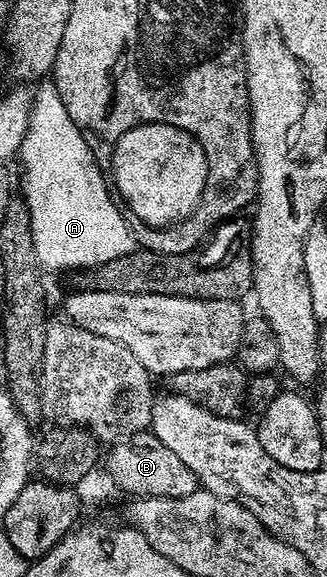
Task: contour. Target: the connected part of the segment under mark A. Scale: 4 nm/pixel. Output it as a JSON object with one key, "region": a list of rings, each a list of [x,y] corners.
{"region":[[[45,82],[41,89],[33,92],[33,105],[29,107],[29,125],[21,143],[21,188],[23,199],[30,214],[31,238],[34,250],[42,269],[48,268],[85,268],[92,270],[100,264],[111,262],[125,256],[135,248],[135,232],[125,221],[126,213],[113,205],[110,185],[106,177],[101,177],[101,168],[84,140],[82,129],[78,128],[71,114],[63,106],[57,89],[52,83]]]}

